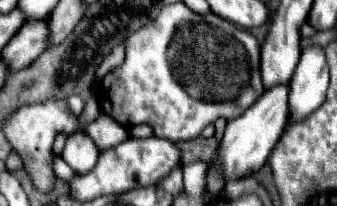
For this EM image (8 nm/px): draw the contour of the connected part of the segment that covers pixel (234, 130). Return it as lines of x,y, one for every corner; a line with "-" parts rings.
277,84
265,90
263,96
251,108
247,108
247,112
243,112
235,120
229,120
223,142
219,146
221,172
225,180
241,178
259,170
267,162
279,138
283,136
287,124
289,124
289,84

